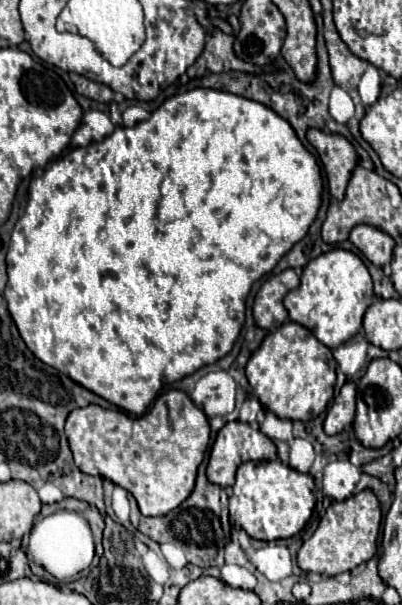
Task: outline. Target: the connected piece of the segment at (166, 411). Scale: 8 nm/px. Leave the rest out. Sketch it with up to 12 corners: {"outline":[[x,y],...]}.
{"outline":[[179,389],[141,417],[75,409],[83,473],[127,489],[143,515],[193,491],[211,429]]}

